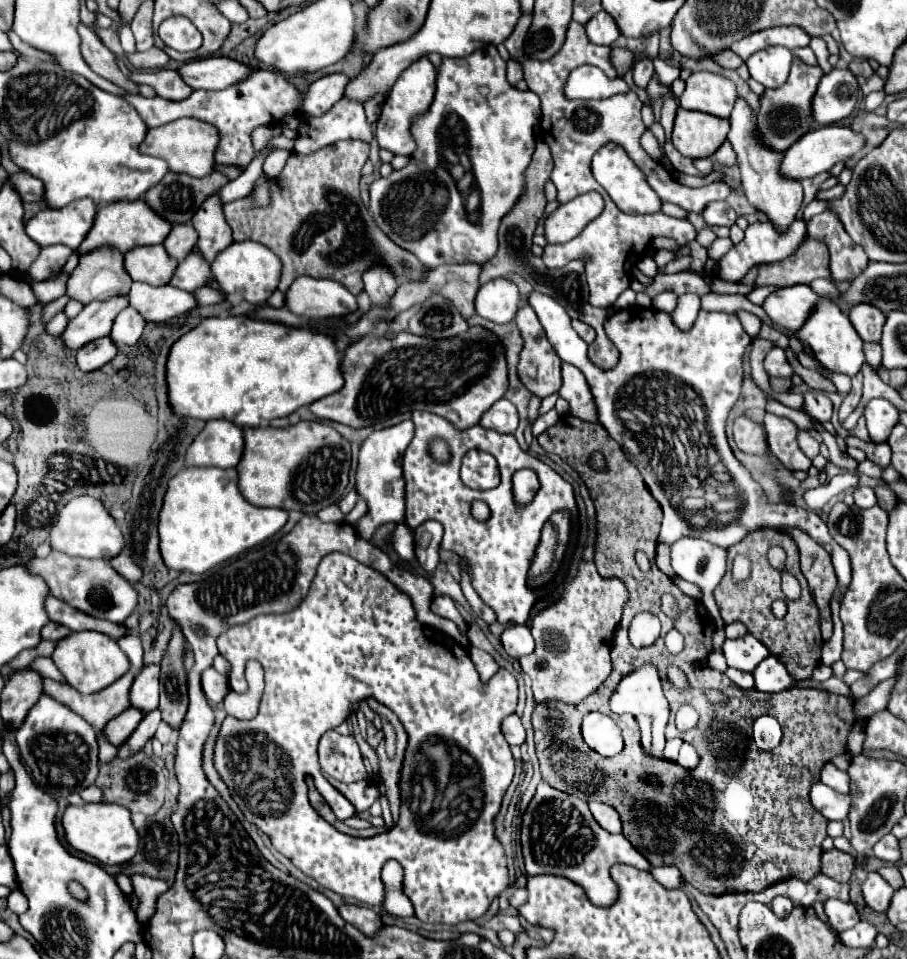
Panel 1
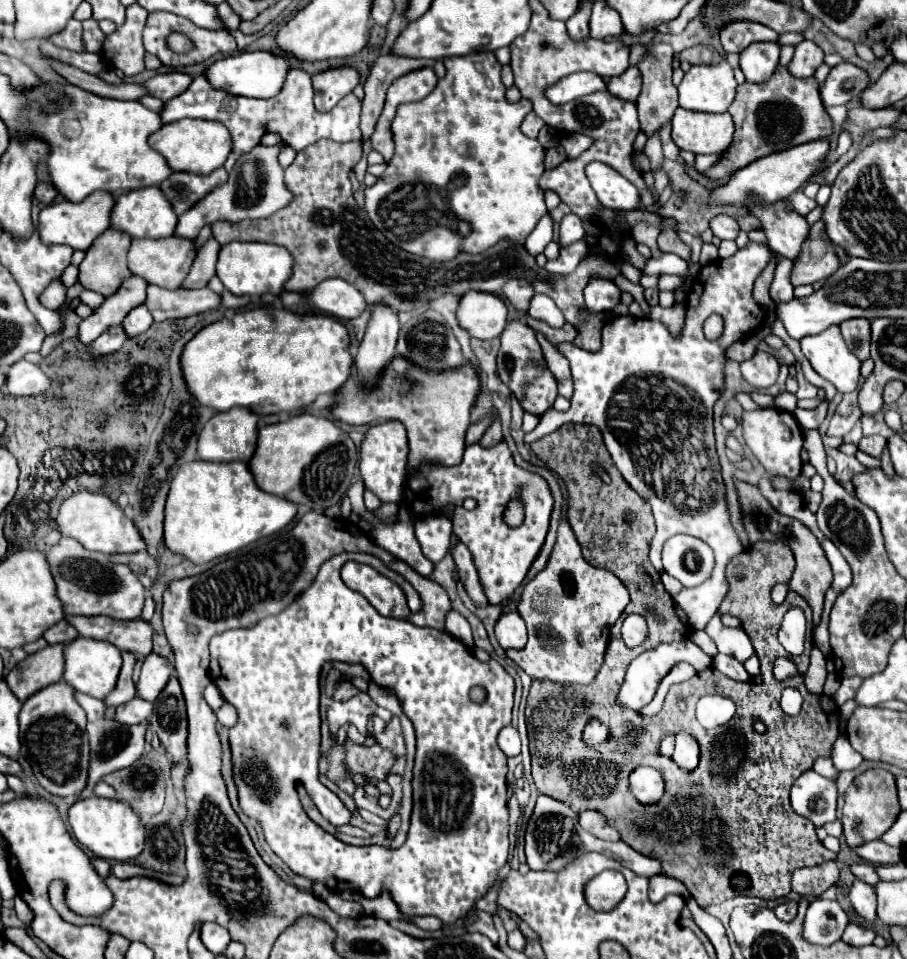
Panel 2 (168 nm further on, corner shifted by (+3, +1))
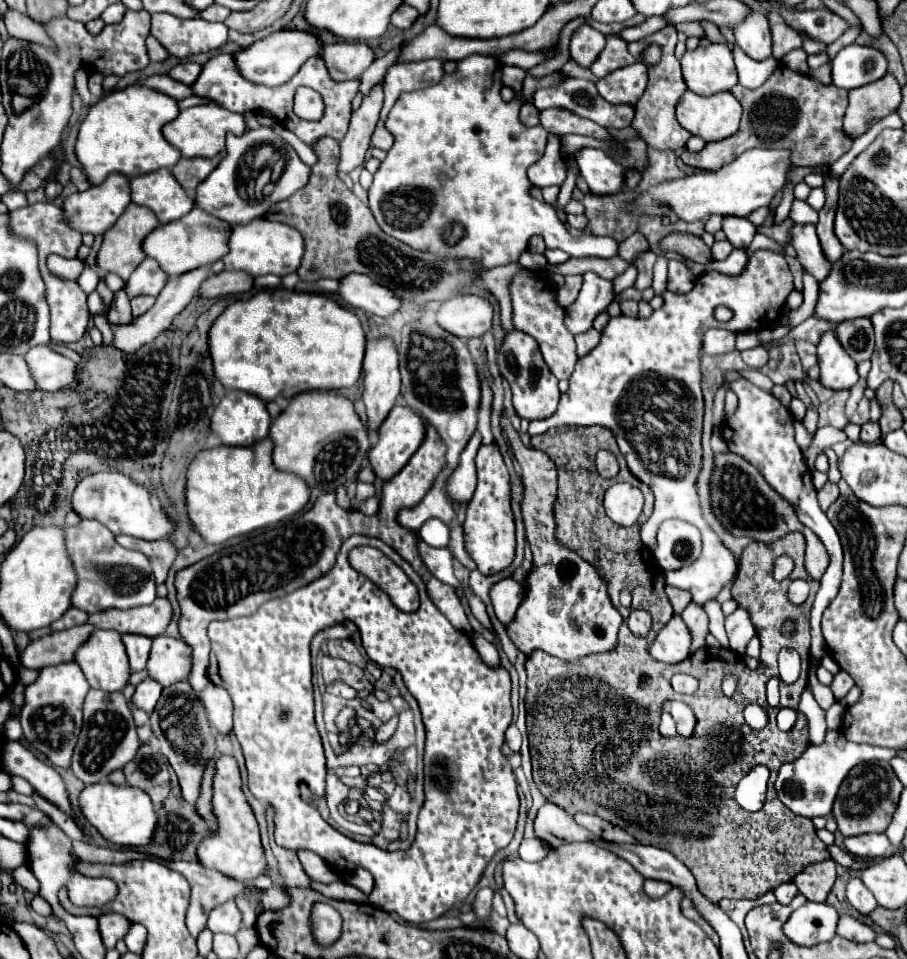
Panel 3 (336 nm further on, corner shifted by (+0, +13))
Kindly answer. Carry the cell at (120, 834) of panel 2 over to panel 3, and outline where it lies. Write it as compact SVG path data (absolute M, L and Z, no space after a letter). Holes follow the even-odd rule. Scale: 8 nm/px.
M97 783L87 785L79 795L79 809L83 817L93 825L101 837L119 847L141 847L151 843L151 835L157 823L157 815L153 811L151 799L145 791L139 791L129 785L113 785L113 783Z

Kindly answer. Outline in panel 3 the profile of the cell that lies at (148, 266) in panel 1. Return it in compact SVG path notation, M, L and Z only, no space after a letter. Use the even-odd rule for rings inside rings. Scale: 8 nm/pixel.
M193 207L183 219L159 225L143 241L143 253L159 263L159 267L171 277L187 273L195 267L203 267L219 261L227 253L225 241L225 223L207 215L203 209Z

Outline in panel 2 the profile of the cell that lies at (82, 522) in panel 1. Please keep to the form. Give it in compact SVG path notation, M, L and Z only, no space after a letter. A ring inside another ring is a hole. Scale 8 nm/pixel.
M90 491L74 493L60 505L56 523L64 537L72 537L80 541L90 551L100 551L110 555L110 553L134 553L146 549L144 539L140 531L136 531L132 519L126 517L124 511L116 505L116 501L112 501L104 493L90 493Z

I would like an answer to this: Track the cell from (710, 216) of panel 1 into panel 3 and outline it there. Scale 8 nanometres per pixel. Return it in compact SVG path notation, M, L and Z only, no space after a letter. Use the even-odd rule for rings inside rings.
M725 215L723 231L727 239L733 243L733 247L747 247L755 235L755 225L747 217L739 219L735 215Z

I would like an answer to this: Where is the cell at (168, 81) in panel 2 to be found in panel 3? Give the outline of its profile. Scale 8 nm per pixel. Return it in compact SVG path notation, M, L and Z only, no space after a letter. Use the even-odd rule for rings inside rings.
M181 63L181 65L175 65L171 71L169 71L169 77L179 81L179 83L185 83L185 85L191 85L197 75L199 75L201 67L197 63Z

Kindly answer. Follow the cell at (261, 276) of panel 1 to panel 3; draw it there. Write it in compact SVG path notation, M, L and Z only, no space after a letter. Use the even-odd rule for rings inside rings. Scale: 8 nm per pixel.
M253 219L245 225L235 225L229 237L229 253L223 255L223 263L227 271L245 271L253 277L259 275L287 275L297 271L303 257L303 237L293 227L285 223L267 221L267 219Z

